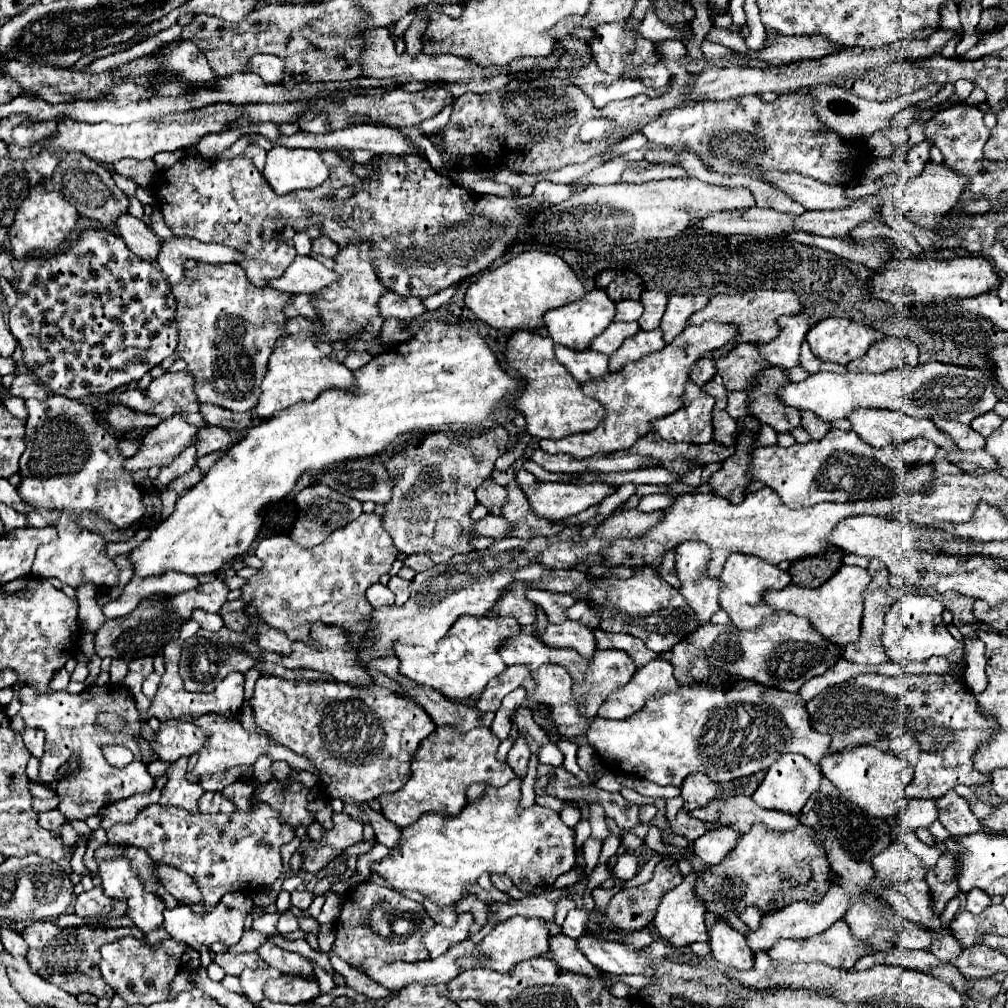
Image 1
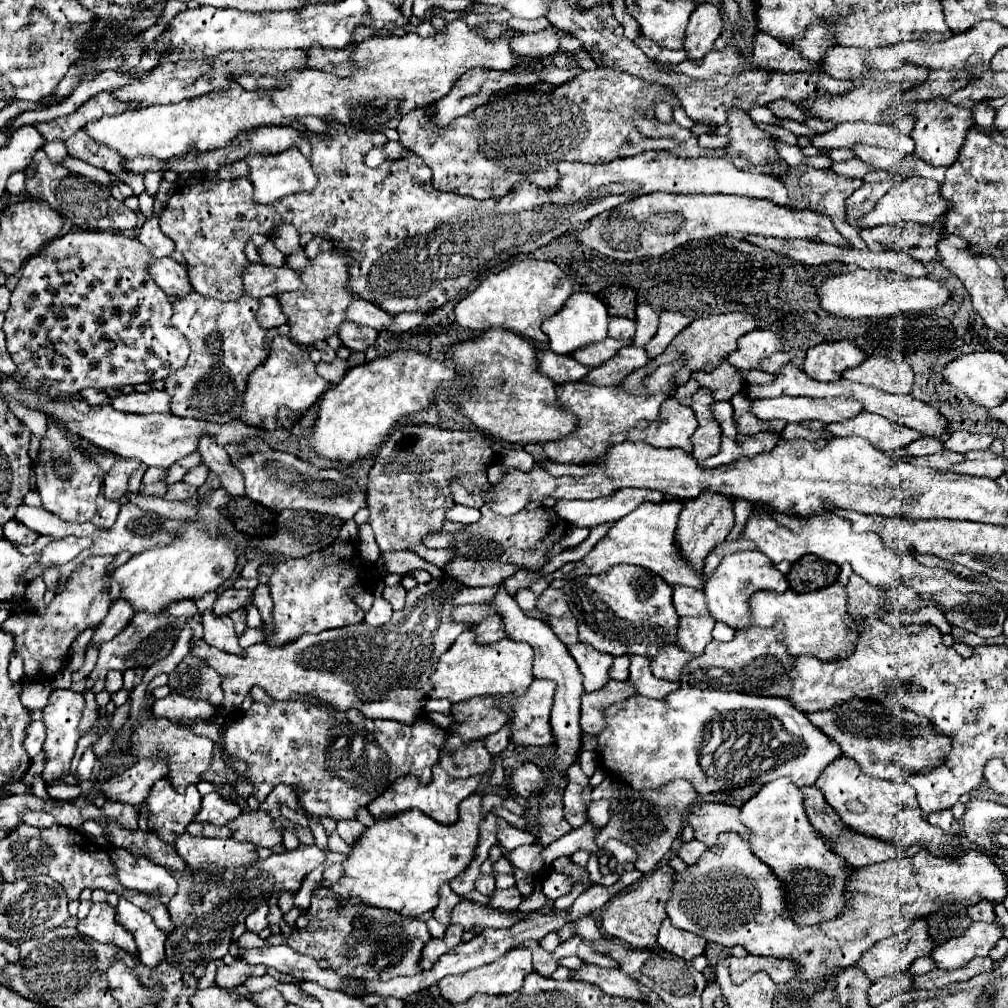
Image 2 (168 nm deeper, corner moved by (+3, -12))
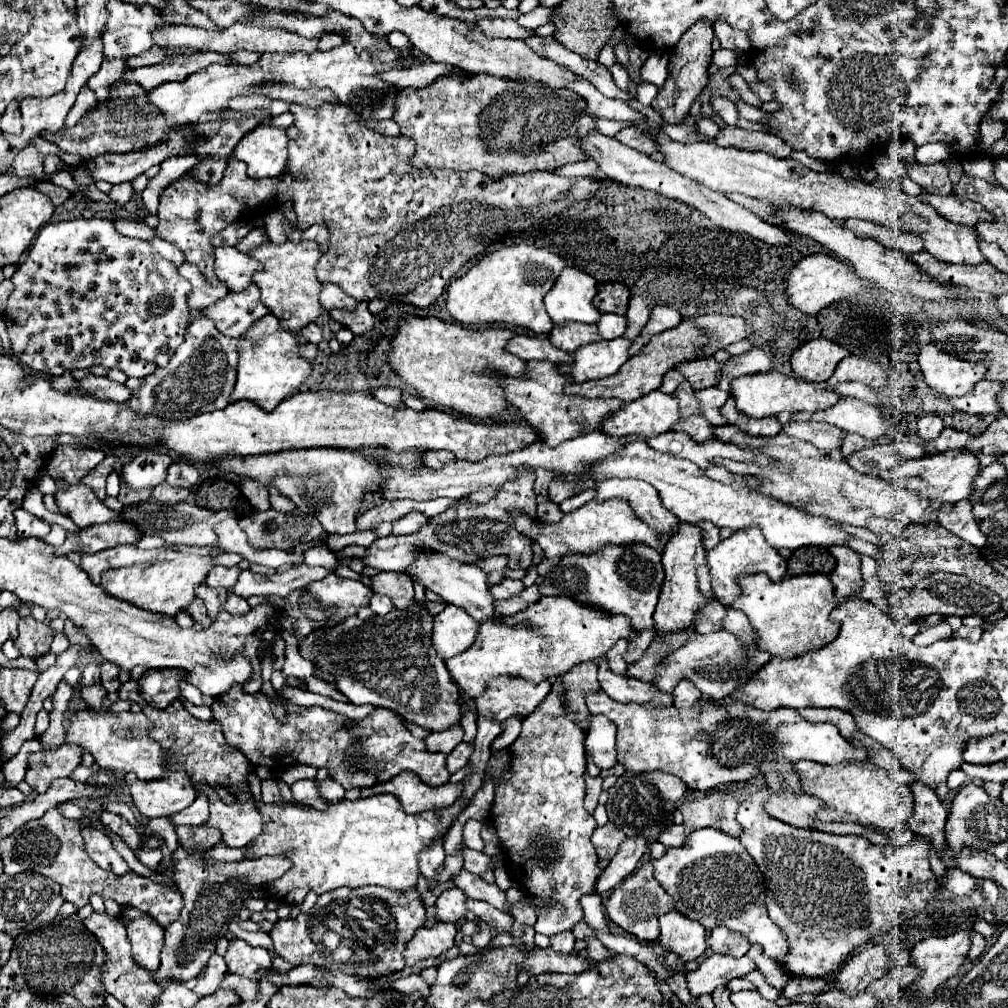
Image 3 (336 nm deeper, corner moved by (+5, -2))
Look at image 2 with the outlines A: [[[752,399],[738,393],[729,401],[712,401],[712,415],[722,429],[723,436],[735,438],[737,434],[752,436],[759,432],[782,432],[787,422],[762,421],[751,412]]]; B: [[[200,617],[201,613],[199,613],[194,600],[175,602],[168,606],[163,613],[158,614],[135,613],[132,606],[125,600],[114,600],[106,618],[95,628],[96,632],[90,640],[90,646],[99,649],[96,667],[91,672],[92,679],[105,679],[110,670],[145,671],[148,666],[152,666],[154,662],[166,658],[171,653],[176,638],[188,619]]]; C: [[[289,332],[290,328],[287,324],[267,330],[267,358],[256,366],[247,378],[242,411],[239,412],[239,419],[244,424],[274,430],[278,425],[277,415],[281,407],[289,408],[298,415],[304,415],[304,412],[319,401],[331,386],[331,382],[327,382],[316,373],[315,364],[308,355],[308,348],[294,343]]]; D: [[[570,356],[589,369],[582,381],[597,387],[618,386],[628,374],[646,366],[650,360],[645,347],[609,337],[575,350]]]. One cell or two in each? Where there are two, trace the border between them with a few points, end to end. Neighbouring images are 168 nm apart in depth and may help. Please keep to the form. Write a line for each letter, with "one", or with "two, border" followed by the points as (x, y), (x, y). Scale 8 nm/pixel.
A: two, border (728, 401), (731, 403), (732, 416), (737, 433)
B: two, border (135, 613), (124, 629), (101, 644), (99, 648)
C: one
D: two, border (630, 345), (624, 345), (606, 361), (589, 369)

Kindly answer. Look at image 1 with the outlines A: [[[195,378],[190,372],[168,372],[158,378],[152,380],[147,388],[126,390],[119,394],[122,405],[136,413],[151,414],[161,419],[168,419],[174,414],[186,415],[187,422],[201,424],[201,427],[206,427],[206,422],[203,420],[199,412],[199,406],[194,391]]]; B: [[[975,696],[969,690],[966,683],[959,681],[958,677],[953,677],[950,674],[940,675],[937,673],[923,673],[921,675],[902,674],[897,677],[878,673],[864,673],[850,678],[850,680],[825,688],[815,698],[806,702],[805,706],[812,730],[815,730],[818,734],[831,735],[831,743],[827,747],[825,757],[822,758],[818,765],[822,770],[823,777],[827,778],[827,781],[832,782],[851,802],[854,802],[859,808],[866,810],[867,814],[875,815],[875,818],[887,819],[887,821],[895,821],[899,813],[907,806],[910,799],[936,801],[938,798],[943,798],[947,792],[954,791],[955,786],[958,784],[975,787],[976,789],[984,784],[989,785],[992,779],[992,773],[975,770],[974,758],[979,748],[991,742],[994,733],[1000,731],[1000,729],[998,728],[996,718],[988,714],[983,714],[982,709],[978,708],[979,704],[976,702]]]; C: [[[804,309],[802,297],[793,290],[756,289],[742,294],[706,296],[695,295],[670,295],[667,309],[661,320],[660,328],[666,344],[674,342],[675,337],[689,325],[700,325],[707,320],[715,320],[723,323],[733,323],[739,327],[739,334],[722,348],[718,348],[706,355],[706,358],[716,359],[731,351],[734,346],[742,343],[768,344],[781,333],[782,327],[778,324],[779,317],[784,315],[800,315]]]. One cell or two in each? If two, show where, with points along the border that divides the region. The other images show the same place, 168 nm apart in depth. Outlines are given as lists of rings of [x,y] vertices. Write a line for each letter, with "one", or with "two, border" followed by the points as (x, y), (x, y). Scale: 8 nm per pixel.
A: one
B: two, border (825, 756), (869, 744), (904, 758), (913, 767), (912, 779), (905, 788), (909, 799)
C: two, border (710, 297), (706, 304), (689, 318), (690, 324)

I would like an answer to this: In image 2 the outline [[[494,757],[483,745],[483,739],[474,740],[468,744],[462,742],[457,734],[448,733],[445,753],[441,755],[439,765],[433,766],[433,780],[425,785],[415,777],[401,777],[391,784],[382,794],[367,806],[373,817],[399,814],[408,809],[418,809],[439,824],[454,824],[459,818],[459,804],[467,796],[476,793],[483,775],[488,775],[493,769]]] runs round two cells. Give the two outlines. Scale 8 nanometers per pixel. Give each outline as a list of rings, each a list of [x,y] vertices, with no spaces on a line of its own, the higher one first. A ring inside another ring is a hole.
[[[448,733],[445,753],[441,755],[439,766],[454,778],[488,775],[493,769],[494,757],[483,745],[483,739],[468,744],[457,734]]]
[[[439,765],[433,766],[433,780],[425,785],[415,777],[401,777],[391,784],[382,794],[367,806],[373,817],[399,814],[408,809],[418,809],[439,824],[454,824],[459,818],[459,804],[467,796],[476,793],[483,775],[469,776],[468,778],[454,778],[448,775]]]

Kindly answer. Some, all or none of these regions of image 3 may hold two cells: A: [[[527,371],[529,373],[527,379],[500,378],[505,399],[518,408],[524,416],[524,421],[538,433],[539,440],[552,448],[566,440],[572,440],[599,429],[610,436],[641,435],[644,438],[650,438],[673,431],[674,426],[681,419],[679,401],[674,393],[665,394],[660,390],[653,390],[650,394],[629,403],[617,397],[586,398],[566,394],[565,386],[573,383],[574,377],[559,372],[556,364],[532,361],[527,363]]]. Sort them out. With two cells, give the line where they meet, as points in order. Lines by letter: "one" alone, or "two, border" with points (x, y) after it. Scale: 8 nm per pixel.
A: two, border (625, 404), (614, 411), (602, 423), (601, 428)

